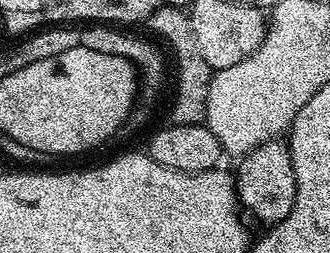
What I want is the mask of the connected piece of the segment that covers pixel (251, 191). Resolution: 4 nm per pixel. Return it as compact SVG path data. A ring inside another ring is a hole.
M280 138L267 141L247 154L240 156L241 163L235 170L238 204L246 212L249 211L264 225L272 225L283 221L287 213L291 213L291 205L295 205L295 169L291 161L291 149L288 142Z

